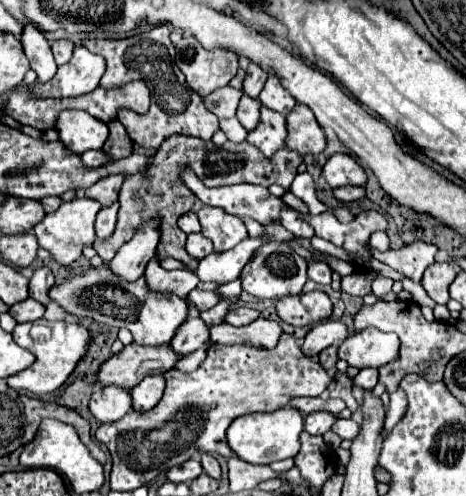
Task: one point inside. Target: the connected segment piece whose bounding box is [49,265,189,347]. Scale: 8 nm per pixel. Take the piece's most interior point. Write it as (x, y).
(153, 319)

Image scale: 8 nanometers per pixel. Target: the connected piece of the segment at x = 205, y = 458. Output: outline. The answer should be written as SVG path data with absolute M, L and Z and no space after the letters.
M203 453L203 455L201 455L201 465L203 465L203 469L205 469L207 475L211 475L213 479L219 479L219 475L221 475L221 467L219 467L219 463L217 463L217 459L215 459L213 455Z

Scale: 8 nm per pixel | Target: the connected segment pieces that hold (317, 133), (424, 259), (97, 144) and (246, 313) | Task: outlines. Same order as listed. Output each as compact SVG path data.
M299 103L295 109L287 115L287 141L285 145L291 151L297 151L301 155L307 153L323 153L327 147L327 139L319 123L315 121L315 115L307 105Z
M415 241L403 249L387 251L387 253L373 251L375 259L387 263L389 267L393 267L401 275L413 279L415 283L419 283L423 277L423 271L431 263L435 263L435 253L437 253L437 247L431 243L425 243L425 241Z
M63 111L57 119L57 129L59 129L59 135L61 135L61 141L67 149L71 149L73 153L81 155L89 149L101 149L103 143L107 141L107 135L109 135L109 129L103 121L91 117L89 113L85 111Z
M237 307L237 309L231 309L225 317L227 323L235 325L235 327L243 327L243 325L249 325L251 321L255 321L261 313L255 311L255 309L247 309L247 307Z

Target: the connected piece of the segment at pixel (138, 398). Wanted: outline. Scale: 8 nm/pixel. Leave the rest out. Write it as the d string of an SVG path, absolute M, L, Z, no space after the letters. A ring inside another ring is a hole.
M161 373L145 377L137 387L131 389L133 409L135 411L153 409L159 403L159 399L163 397L163 391L165 391L165 377Z

